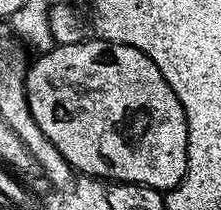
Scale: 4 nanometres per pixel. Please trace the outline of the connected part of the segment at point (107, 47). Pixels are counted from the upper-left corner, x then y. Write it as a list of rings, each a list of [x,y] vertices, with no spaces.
[[[89,38],[78,44],[58,44],[37,59],[28,68],[26,101],[36,124],[60,150],[75,173],[106,182],[119,180],[146,184],[163,194],[186,177],[186,111],[148,54],[136,50],[131,44]]]

